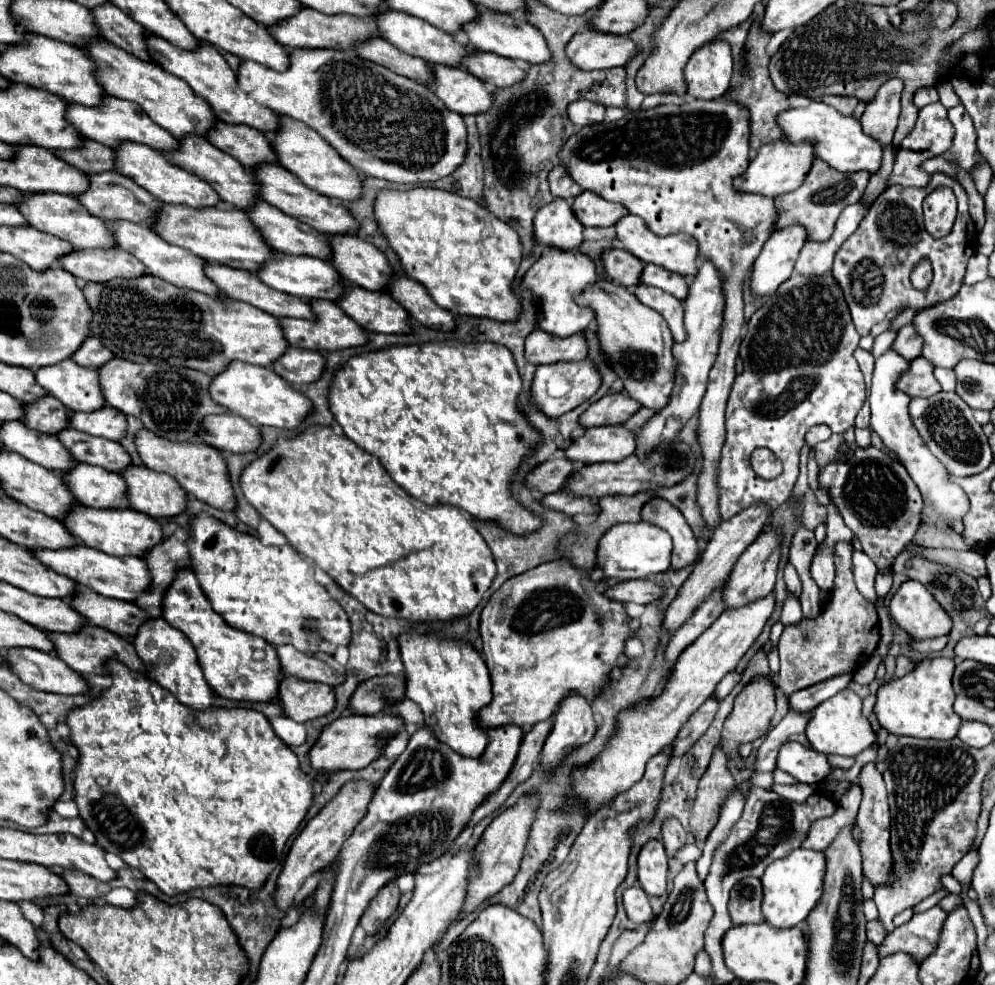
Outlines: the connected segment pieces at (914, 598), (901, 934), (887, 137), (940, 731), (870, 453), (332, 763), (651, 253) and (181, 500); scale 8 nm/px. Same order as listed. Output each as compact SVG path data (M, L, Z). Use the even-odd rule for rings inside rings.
M904 581L890 599L892 619L914 639L928 639L946 635L952 627L932 593L918 581Z
M938 905L914 915L908 923L896 927L878 947L878 957L888 957L892 953L906 953L912 955L912 959L924 961L936 947L940 927L946 919L946 911L942 911Z
M890 79L880 89L874 101L866 105L866 111L860 119L862 131L876 139L880 145L890 145L892 135L898 125L900 115L900 93L902 93L902 81Z
M930 657L900 677L884 683L876 693L874 715L880 725L894 735L910 735L910 737L932 737L932 739L952 739L958 733L962 719L954 713L954 691L952 691L952 671L954 661L948 657Z
M872 445L866 449L856 447L850 459L836 459L820 467L818 483L844 517L844 523L858 537L862 551L880 571L888 569L894 557L912 541L920 525L922 495L906 469Z
M390 713L380 715L348 715L332 721L322 729L320 739L310 749L310 767L316 771L360 771L382 755L380 737L392 737L404 727L400 717Z
M624 215L622 219L618 219L618 223L614 225L614 231L616 231L616 239L622 243L622 249L630 251L640 261L660 265L660 267L664 267L668 271L674 271L674 273L680 273L680 275L692 275L692 277L696 275L696 271L698 271L696 269L698 253L696 253L696 239L694 237L690 237L686 233L658 237L636 215Z
M130 465L120 475L126 481L126 501L132 509L146 513L150 517L172 517L186 509L186 491L178 487L178 483L170 475L150 471L144 465Z

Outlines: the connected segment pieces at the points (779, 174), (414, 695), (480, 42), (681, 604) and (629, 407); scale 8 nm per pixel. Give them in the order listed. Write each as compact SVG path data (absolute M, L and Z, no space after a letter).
M780 139L776 143L764 145L758 149L758 155L750 161L750 167L746 169L746 173L738 175L734 179L734 189L740 193L758 193L758 195L766 195L766 197L776 197L782 193L790 193L794 189L798 189L812 165L814 159L814 149L812 143L788 143L786 139Z
M410 631L400 635L400 655L406 675L406 697L422 707L424 723L456 753L464 757L480 757L488 739L474 719L492 699L488 667L480 653L464 639Z
M482 9L480 19L476 19L476 23L464 23L464 31L468 33L470 45L478 47L480 51L492 51L502 57L522 59L528 63L544 63L550 59L550 51L546 47L544 35L536 27L532 27L530 23L526 23L522 17L516 17L516 15L502 15L502 13Z
M758 503L758 505L748 507L748 509L742 511L742 513L734 515L732 519L722 521L722 523L714 529L714 533L712 533L712 537L710 537L710 541L708 541L706 551L702 553L700 561L694 565L692 573L688 575L688 579L684 581L684 585L678 589L674 601L670 603L670 607L668 607L666 613L664 613L662 629L664 629L668 635L674 635L674 633L694 615L696 607L700 607L700 603L704 603L704 599L706 599L708 595L712 595L712 591L728 577L728 573L732 571L732 565L736 563L736 559L738 559L740 553L760 535L760 531L762 531L764 523L768 521L768 517L770 517L768 507Z
M622 393L604 395L580 415L580 425L584 429L596 427L596 425L618 425L618 423L624 423L638 409L640 405Z

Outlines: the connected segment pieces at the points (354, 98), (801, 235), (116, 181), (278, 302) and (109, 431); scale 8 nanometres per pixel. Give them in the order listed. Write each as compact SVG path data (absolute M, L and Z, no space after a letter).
M290 51L290 65L286 71L274 71L260 63L240 61L236 75L240 87L252 99L278 115L288 115L318 131L344 161L364 175L416 185L442 179L464 161L466 127L462 117L448 111L444 103L420 81L396 75L378 63L354 57L346 51Z
M800 225L774 231L754 261L750 289L756 297L774 293L782 281L790 279L796 257L806 241L806 229Z
M106 171L106 173L96 173L88 175L88 191L84 195L76 195L76 201L86 207L90 215L96 215L100 219L126 219L132 223L146 223L150 225L154 219L154 213L162 205L156 201L146 189L136 185L130 177L120 175L116 171Z
M206 263L204 267L206 275L210 277L210 281L214 281L214 285L222 291L222 295L226 297L232 297L236 301L244 301L244 303L250 303L274 317L300 317L300 319L314 319L312 315L312 309L308 307L306 301L302 299L296 299L292 295L284 295L268 285L264 285L252 271L240 271L240 269L232 269L232 267L224 267L224 265L216 265L216 263Z
M104 405L100 411L90 411L90 413L70 413L70 427L80 429L90 435L98 435L104 439L120 441L122 435L126 433L126 417L118 409Z

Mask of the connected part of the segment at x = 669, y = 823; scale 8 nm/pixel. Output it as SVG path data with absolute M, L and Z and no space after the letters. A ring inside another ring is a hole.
M666 819L662 827L662 843L666 847L668 857L674 857L674 853L688 841L688 833L684 833L678 819Z

